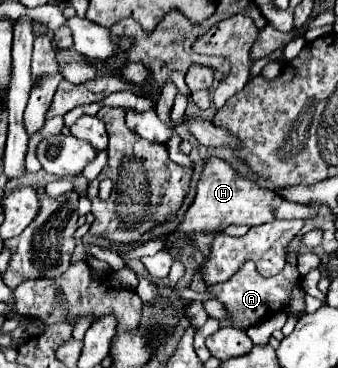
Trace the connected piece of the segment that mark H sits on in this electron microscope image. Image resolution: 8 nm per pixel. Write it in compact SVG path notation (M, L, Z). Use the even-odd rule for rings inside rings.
M209 158L203 168L203 178L197 184L197 196L191 208L185 214L185 220L179 224L179 232L217 232L227 228L229 224L247 224L247 226L259 226L273 220L291 220L301 218L309 220L317 216L317 210L309 204L293 204L267 188L257 186L255 182L241 178L231 166L219 158Z

